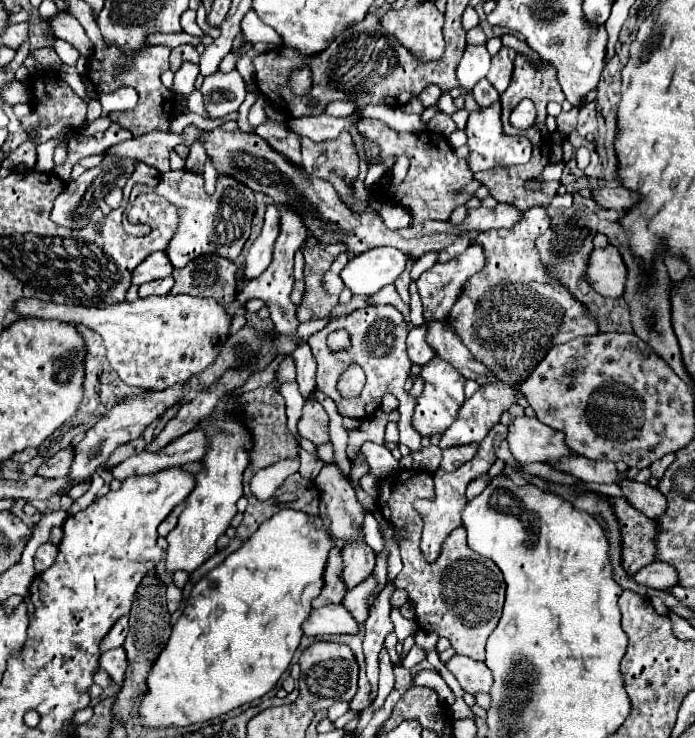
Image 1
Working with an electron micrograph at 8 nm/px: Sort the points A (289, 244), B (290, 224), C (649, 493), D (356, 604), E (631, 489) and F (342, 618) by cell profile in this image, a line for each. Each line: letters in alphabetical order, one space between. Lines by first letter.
A B
C E
D
F

